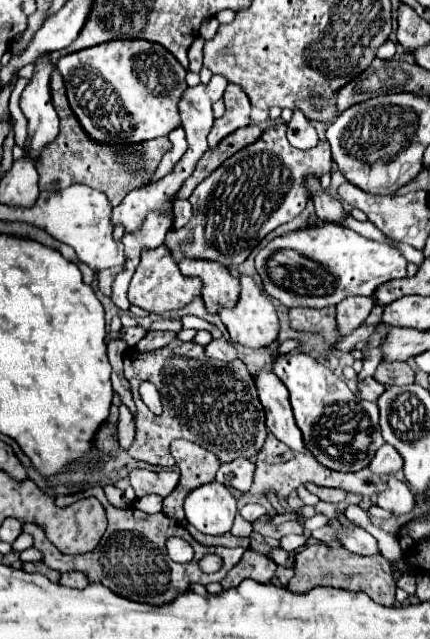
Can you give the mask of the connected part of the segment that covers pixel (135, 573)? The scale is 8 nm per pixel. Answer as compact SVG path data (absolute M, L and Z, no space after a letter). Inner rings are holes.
M108 503L108 539L102 539L100 545L92 553L86 553L86 555L64 555L46 539L46 533L40 525L26 523L24 531L34 537L34 547L44 553L44 563L48 567L52 567L60 573L80 571L88 577L88 583L102 583L104 587L112 589L112 593L116 593L120 597L126 597L126 599L138 601L138 603L142 601L146 605L154 605L154 607L172 603L172 599L180 593L186 593L192 583L208 585L208 583L220 581L240 561L240 557L244 553L242 547L234 547L234 549L204 547L198 541L194 541L192 535L176 519L170 519L164 513L146 515L138 509L130 509L130 507L118 509L110 503ZM168 537L186 539L194 547L194 553L196 553L194 561L188 565L174 563L166 553ZM210 553L216 553L218 557L222 557L222 567L216 573L202 573L198 567L198 561Z

